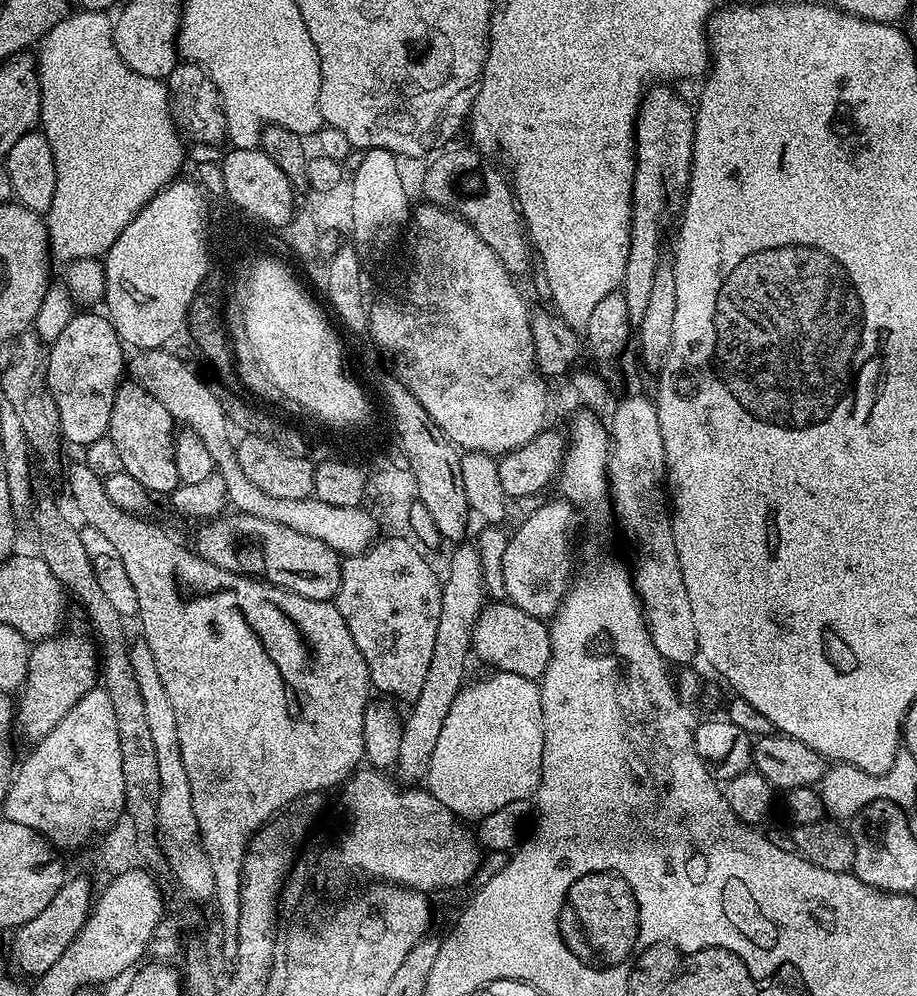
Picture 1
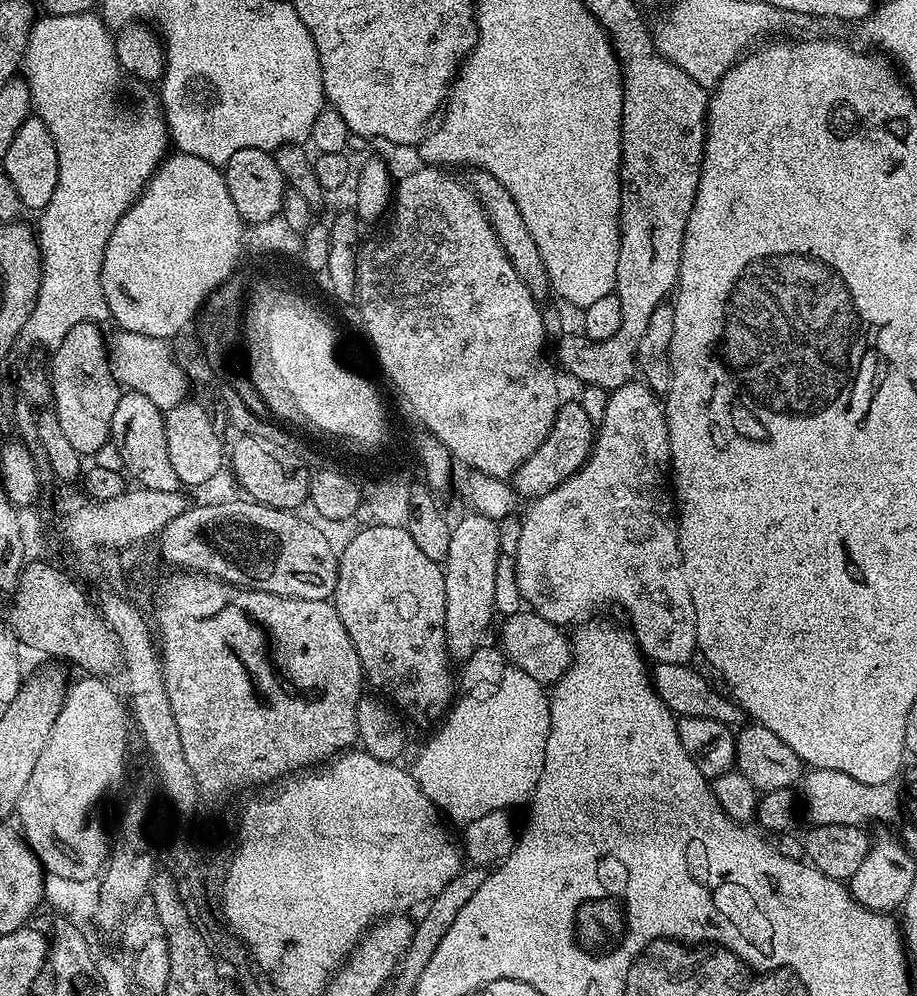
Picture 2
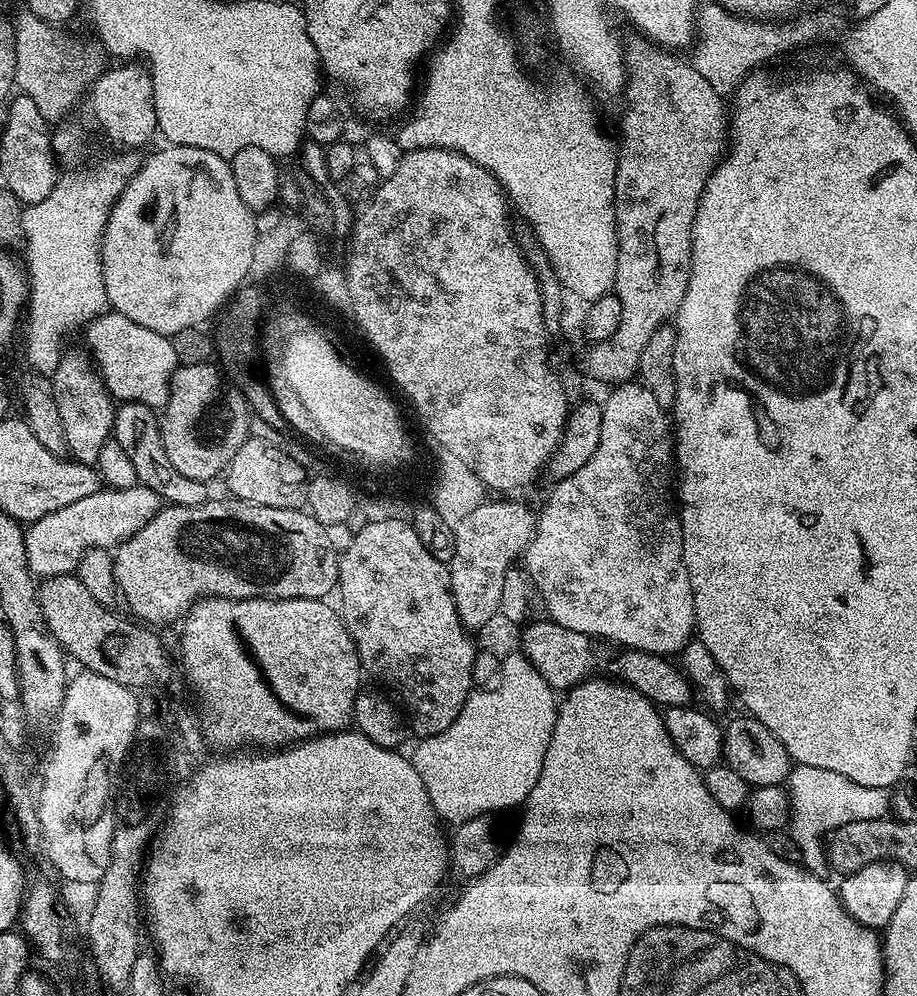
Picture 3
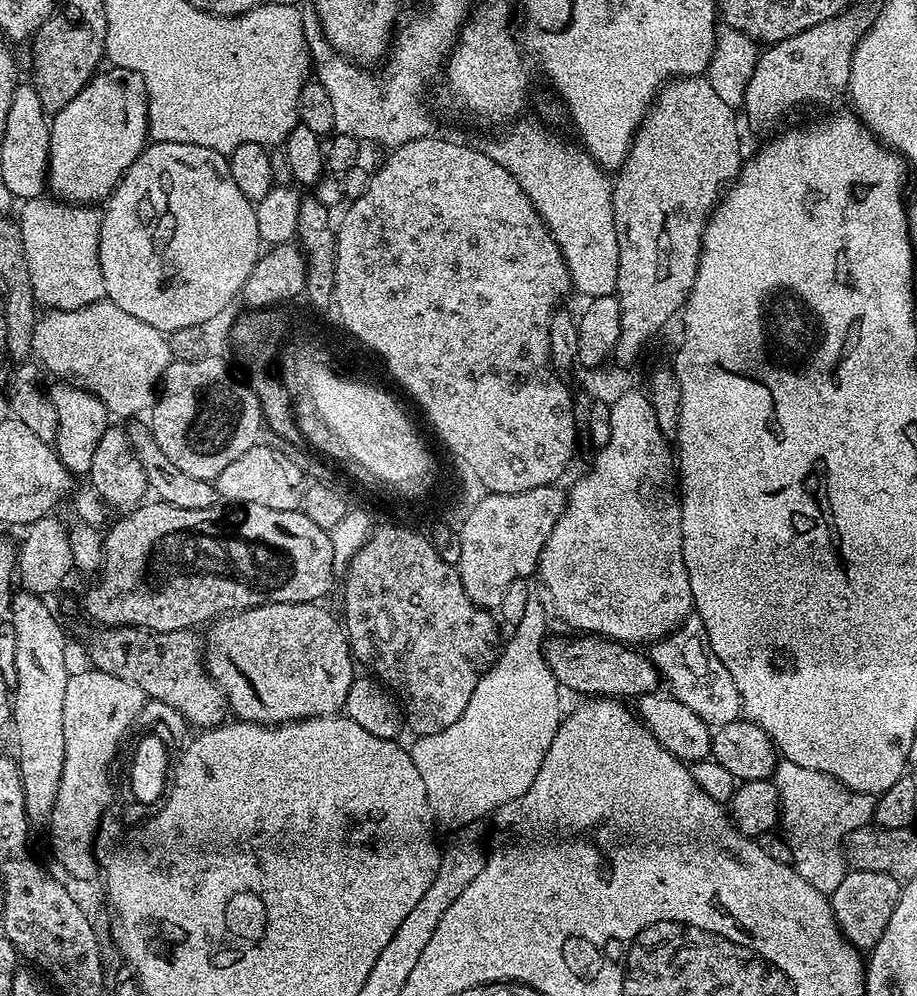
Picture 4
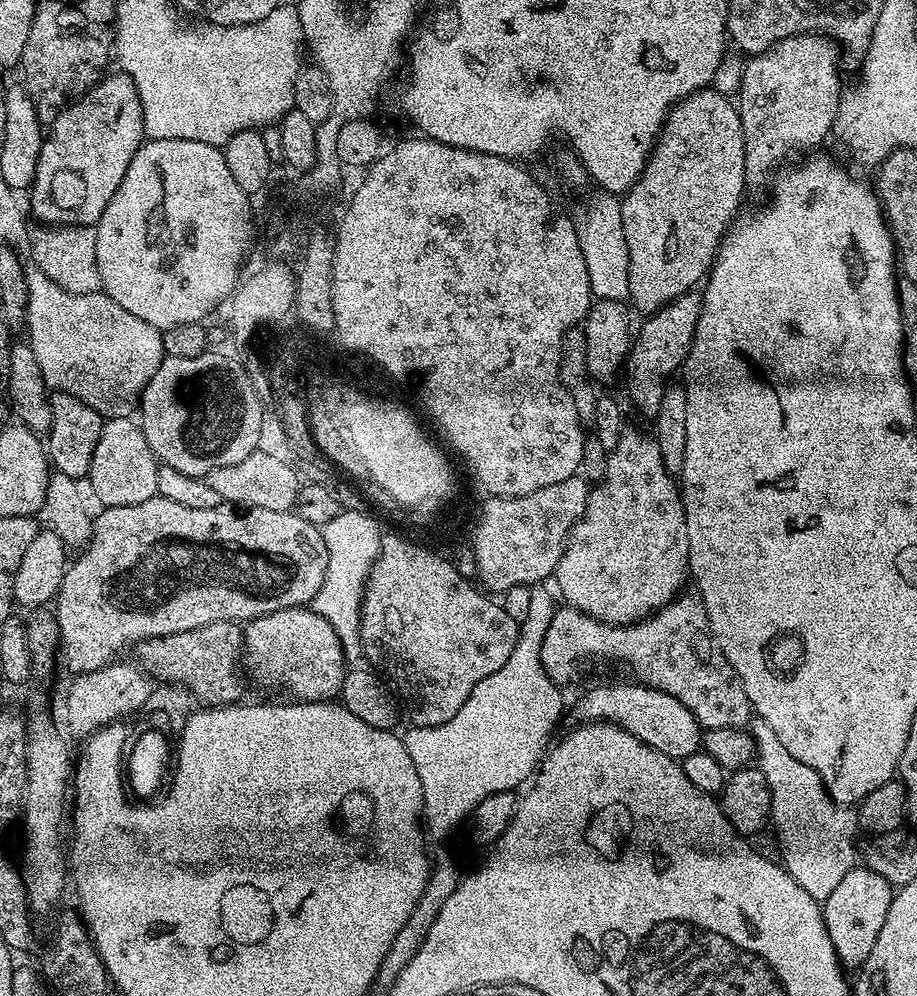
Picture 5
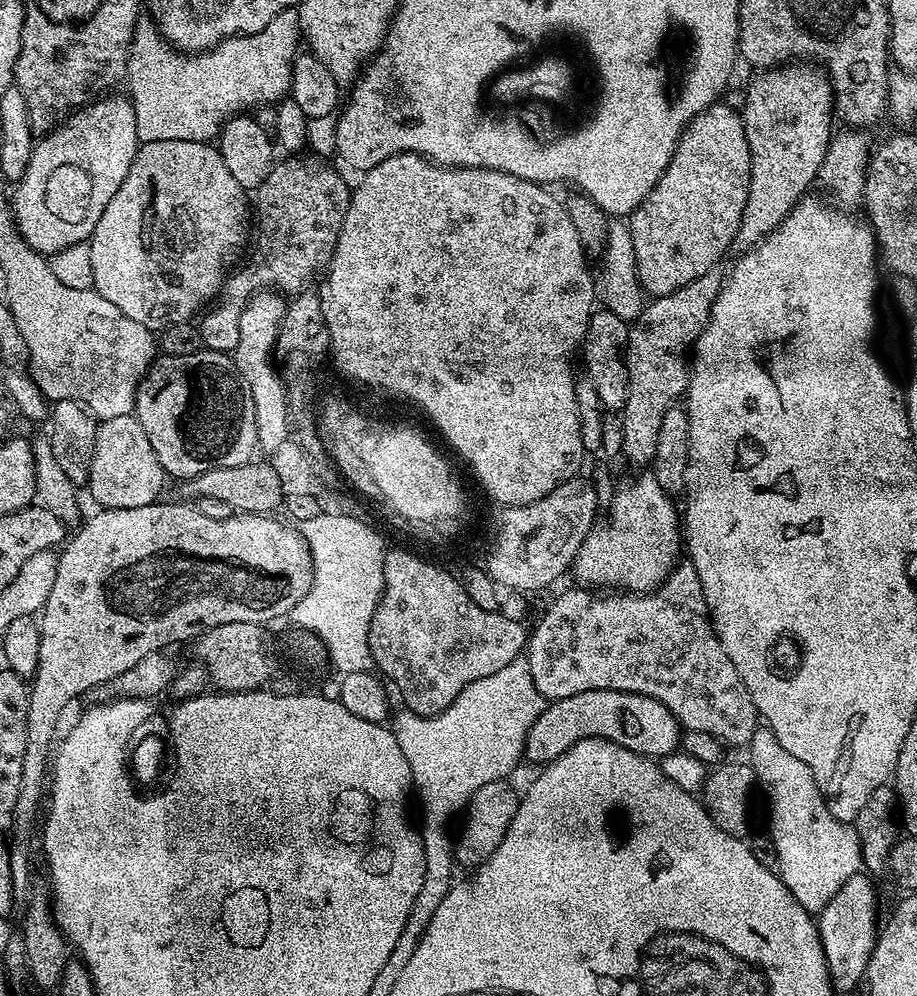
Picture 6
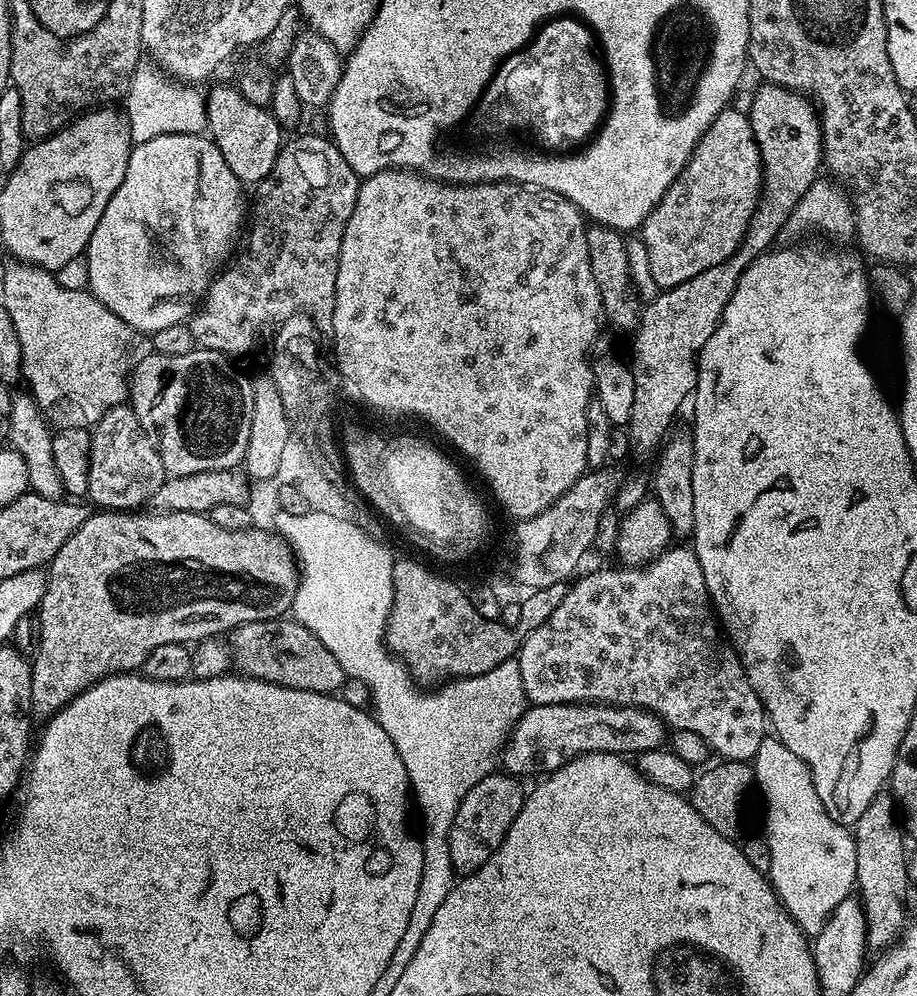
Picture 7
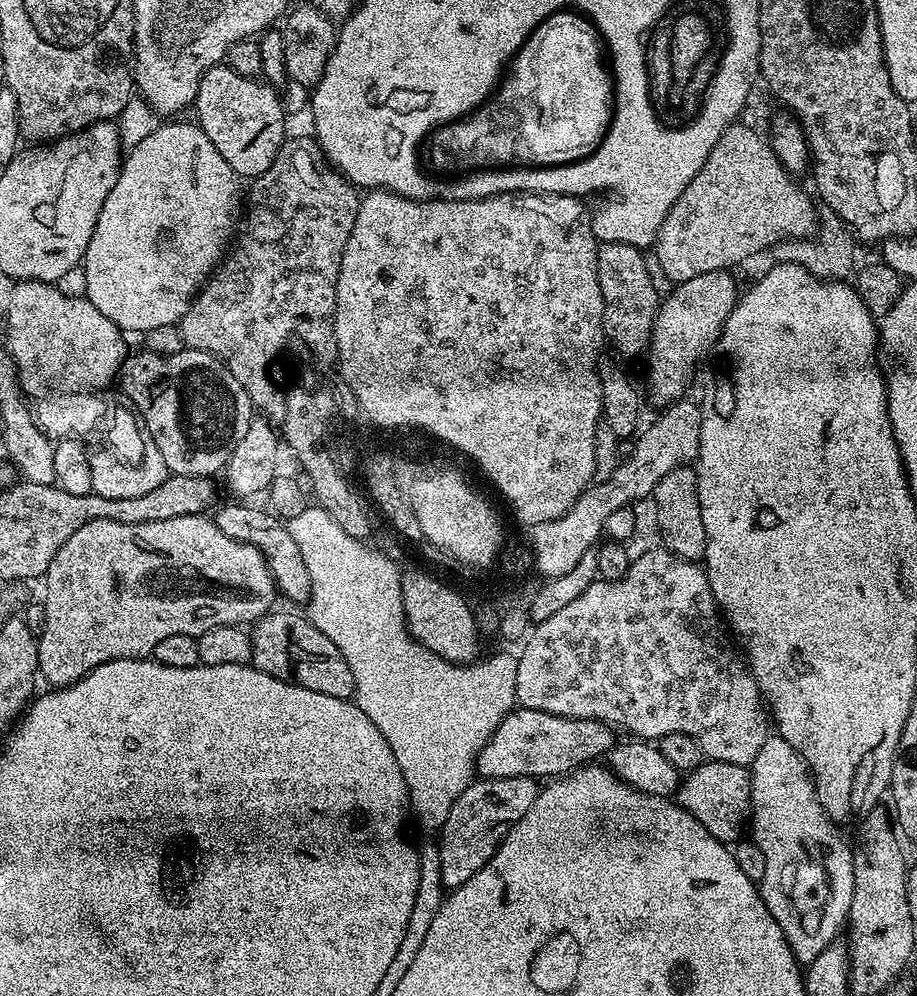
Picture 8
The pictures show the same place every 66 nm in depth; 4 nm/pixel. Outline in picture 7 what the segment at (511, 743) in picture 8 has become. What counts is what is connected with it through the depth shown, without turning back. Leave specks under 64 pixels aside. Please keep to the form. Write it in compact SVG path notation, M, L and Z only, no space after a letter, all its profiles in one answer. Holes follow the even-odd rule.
M532 704L516 721L510 739L502 749L502 768L505 773L517 778L525 778L524 776L540 778L549 772L557 772L559 768L566 766L566 762L586 752L639 754L661 747L665 740L664 721L644 708L621 708L618 704Z

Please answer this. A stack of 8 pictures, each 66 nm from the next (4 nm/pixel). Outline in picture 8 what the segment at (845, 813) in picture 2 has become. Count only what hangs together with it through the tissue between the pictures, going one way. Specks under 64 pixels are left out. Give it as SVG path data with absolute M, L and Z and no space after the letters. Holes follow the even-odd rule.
M779 734L769 735L768 740L762 742L762 750L758 750L758 758L754 758L750 771L752 773L750 836L751 839L756 841L758 846L762 846L762 854L766 854L766 874L758 881L760 896L766 902L770 914L774 914L778 926L782 926L786 942L790 946L792 953L795 954L797 961L801 965L807 966L811 964L814 958L818 958L818 954L822 954L822 950L830 947L833 940L841 935L842 929L845 927L848 911L850 910L850 898L854 894L854 866L852 865L854 848L849 841L848 844L844 841L844 836L840 833L843 831L825 814L824 807L820 804L818 797L816 797L816 785L812 782L812 773L809 772L803 758L792 749L790 742L786 742Z

